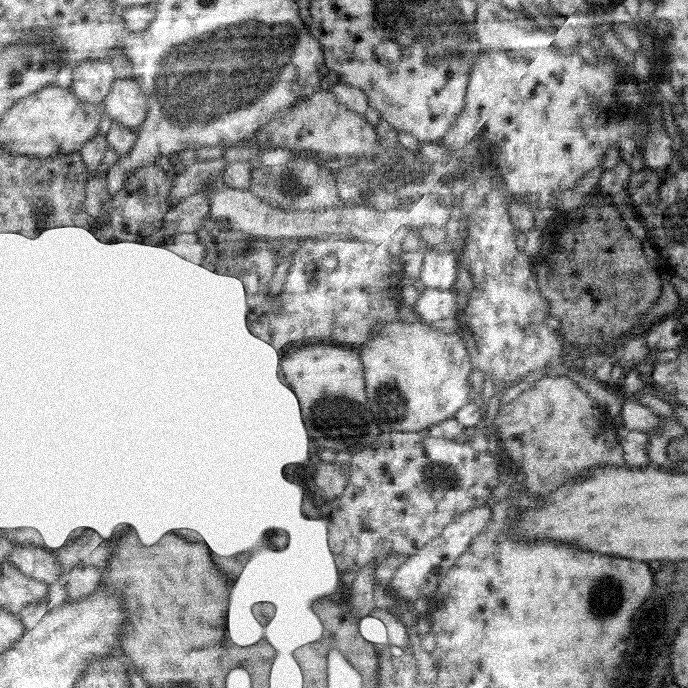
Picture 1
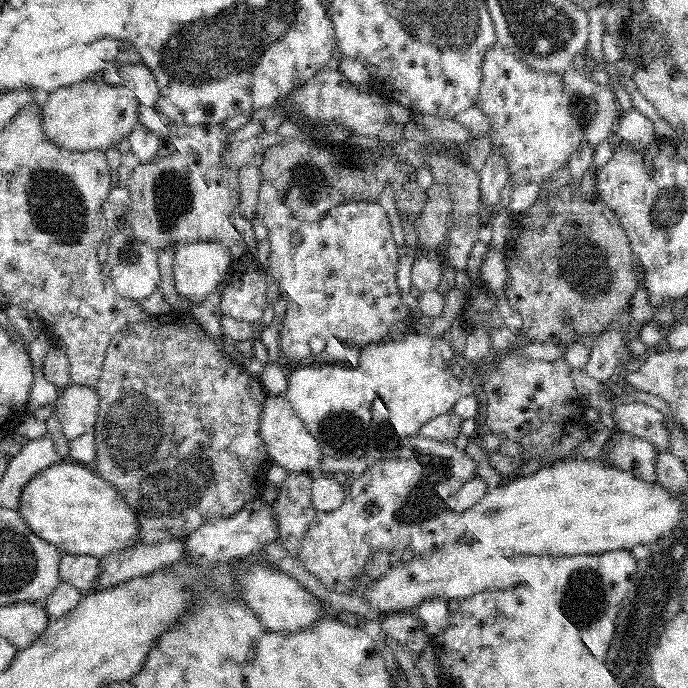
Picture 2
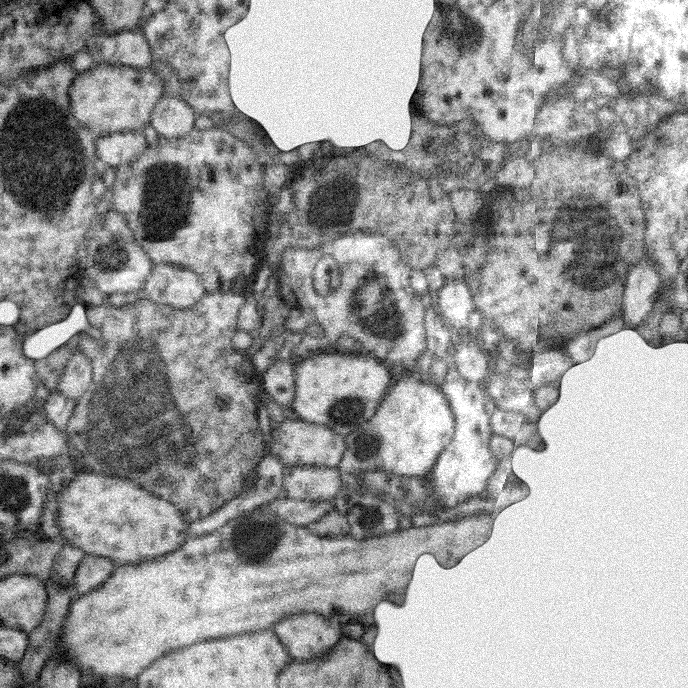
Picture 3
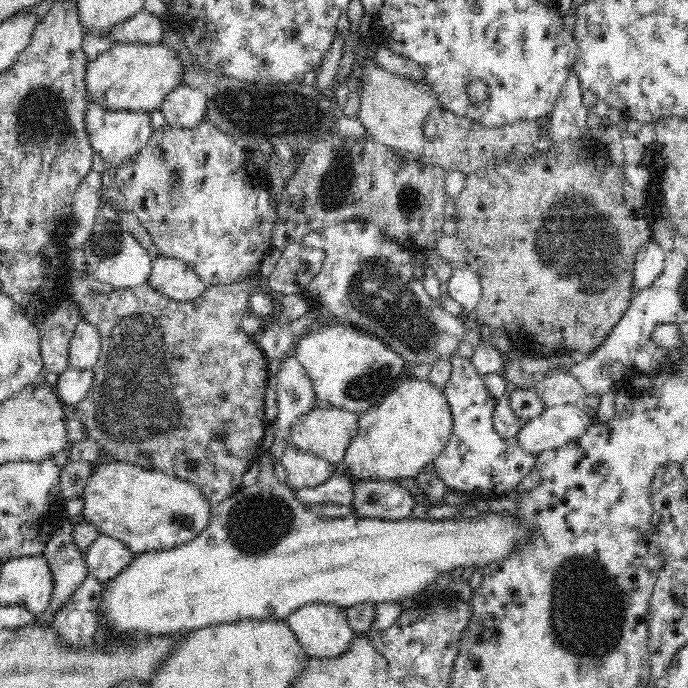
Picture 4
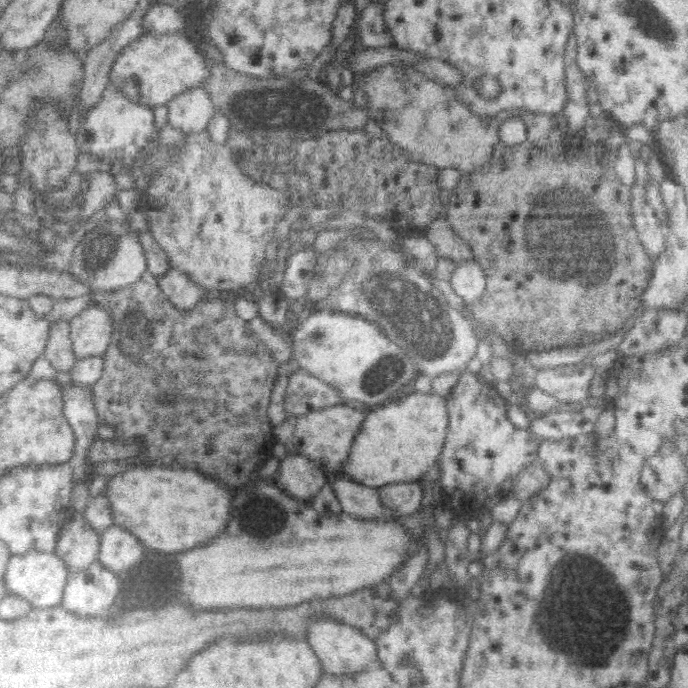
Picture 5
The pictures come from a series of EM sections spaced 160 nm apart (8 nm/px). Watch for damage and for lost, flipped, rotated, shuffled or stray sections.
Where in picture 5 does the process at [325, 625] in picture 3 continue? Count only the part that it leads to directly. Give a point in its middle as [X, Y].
[343, 650]

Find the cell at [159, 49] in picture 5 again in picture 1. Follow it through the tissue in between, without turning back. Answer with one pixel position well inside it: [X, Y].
[52, 122]

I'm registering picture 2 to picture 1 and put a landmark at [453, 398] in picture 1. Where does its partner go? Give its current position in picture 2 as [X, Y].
[434, 396]

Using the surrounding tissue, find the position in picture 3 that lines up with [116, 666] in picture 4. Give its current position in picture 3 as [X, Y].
[115, 679]

